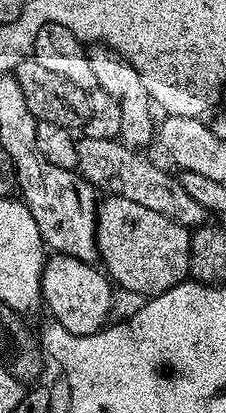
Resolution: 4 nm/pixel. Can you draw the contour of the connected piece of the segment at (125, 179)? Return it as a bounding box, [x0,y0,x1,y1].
[76,136,210,228]

